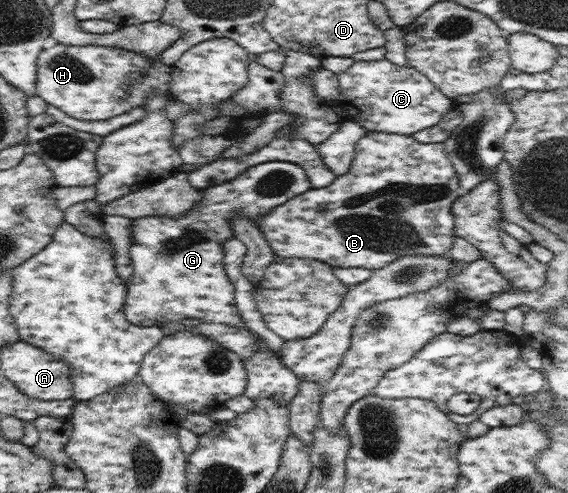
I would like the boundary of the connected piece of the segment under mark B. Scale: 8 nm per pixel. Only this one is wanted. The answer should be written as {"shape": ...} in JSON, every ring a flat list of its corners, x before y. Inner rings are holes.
{"shape":[[368,131,356,144,352,165,350,165,350,169,344,175,336,176,334,181,325,188,310,188,299,196,285,201,282,205,274,207,261,219,259,228,261,233,263,233,265,241,269,243,269,246,275,252,275,256,309,257,310,259,323,261,323,263,332,267,363,267,374,271,382,269,390,264,391,261,396,261,407,255,445,255,453,246,456,238,452,204,459,198,462,192,458,174,446,153,444,144,423,144,416,141,412,135]]}

